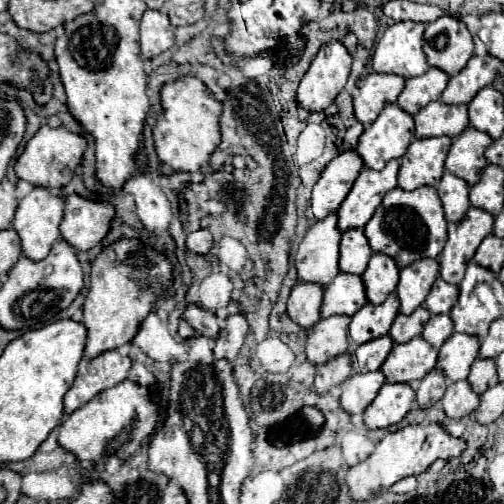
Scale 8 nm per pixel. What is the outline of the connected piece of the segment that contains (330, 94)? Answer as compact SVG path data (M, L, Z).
M342 40L324 44L314 56L304 78L300 80L296 92L298 104L310 112L326 110L332 104L334 96L338 96L338 92L346 86L350 66L352 56Z

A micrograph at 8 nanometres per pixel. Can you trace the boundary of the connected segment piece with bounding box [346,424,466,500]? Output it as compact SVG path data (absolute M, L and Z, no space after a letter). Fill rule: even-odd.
M414 424L414 426L406 426L406 428L400 428L396 432L388 432L376 444L376 450L364 462L348 468L346 484L348 484L350 494L352 494L354 500L368 500L376 492L390 488L390 484L398 482L400 478L418 476L434 460L438 460L438 458L450 460L454 456L460 456L464 450L466 450L466 442L462 438L450 436L442 424L428 424L428 426Z

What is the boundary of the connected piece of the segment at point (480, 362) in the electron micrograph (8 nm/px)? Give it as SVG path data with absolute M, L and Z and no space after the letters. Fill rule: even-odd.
M476 358L472 368L470 368L470 376L468 382L472 386L472 390L476 394L482 394L484 390L488 390L490 386L498 384L498 374L496 374L496 362L494 358Z

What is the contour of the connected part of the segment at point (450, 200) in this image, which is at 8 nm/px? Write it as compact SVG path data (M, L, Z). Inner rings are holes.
M446 172L442 176L440 186L438 186L438 194L444 204L444 212L446 212L448 222L458 222L468 212L468 208L470 208L468 190L470 188L462 178L458 178L450 172Z

